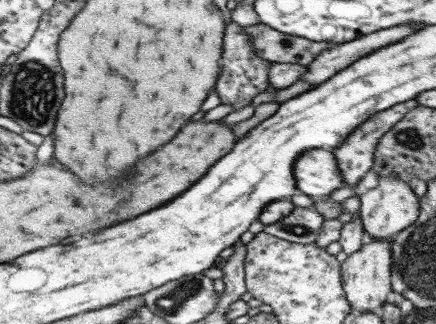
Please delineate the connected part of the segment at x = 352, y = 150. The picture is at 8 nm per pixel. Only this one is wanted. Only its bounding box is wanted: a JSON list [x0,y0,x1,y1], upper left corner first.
[332,99,419,188]

